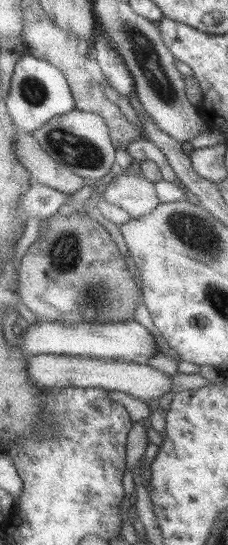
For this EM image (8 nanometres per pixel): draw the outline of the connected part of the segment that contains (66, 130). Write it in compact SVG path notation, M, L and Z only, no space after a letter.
M72 108L66 114L50 118L46 124L36 128L31 136L51 160L82 179L94 179L99 183L115 163L115 149L112 147L107 126L102 118L93 112Z

